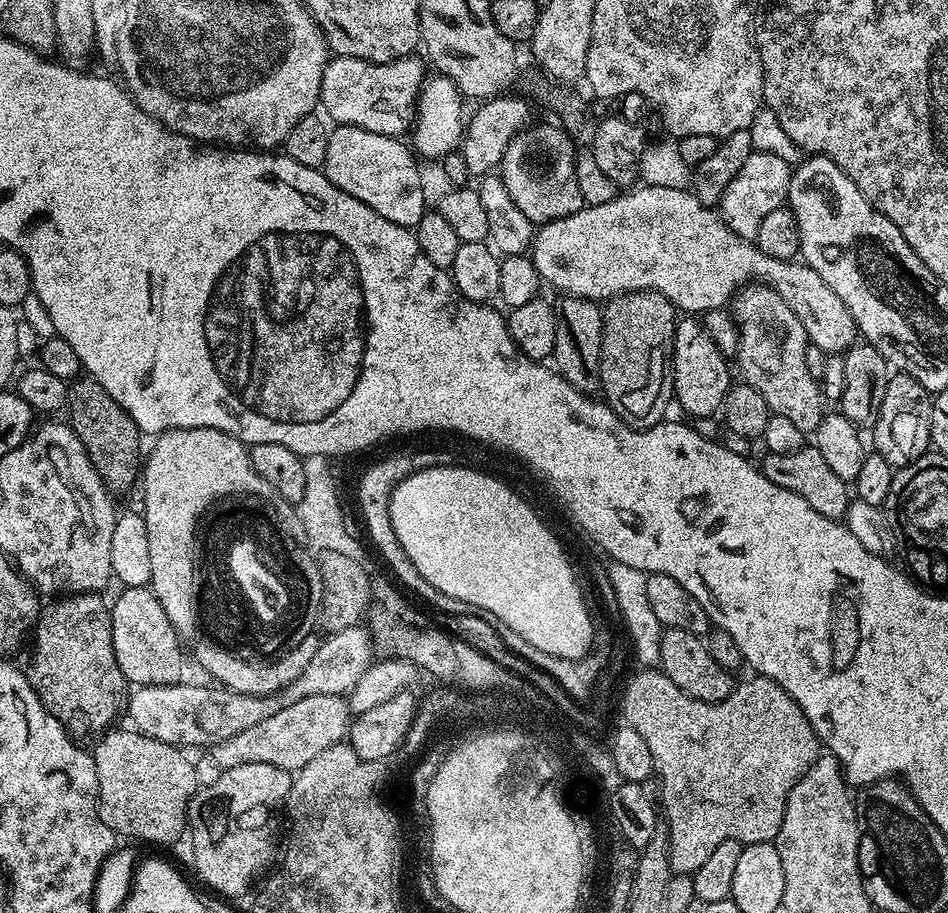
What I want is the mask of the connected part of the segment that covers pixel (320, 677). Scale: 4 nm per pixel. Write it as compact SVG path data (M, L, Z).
M364 626L344 628L340 632L328 634L328 637L325 635L320 641L314 658L310 658L310 666L306 666L303 674L279 694L253 698L243 696L241 692L230 692L223 686L207 688L204 684L188 684L189 682L167 684L166 686L145 684L137 687L127 697L126 712L128 710L128 716L132 719L130 724L133 729L142 735L148 735L150 738L156 739L162 745L178 746L178 744L189 744L192 748L203 748L204 750L211 745L221 744L224 739L241 734L242 730L247 730L257 725L258 722L265 721L272 714L277 714L284 707L298 702L299 699L307 698L310 695L336 695L343 697L351 692L352 687L358 682L358 678L362 678L362 674L366 674L368 667L374 663L372 644L374 648L373 637L372 640L368 637L368 632L364 629Z

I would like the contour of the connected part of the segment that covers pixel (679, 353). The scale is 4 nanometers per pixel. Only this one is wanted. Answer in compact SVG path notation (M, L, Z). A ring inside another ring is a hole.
M681 319L676 325L672 351L672 390L675 403L680 403L695 418L715 417L721 411L730 387L728 364L729 361L699 319Z

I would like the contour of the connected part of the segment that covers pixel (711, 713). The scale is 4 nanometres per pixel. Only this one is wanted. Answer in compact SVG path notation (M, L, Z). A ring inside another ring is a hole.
M640 670L638 672L640 673L628 685L623 685L622 708L624 708L625 718L628 719L625 720L627 727L636 730L646 742L646 746L650 746L653 769L658 776L660 772L660 796L664 799L662 816L669 824L669 866L671 871L676 874L696 872L698 866L702 866L702 862L706 862L706 858L710 858L710 854L714 851L714 846L718 846L718 842L736 840L742 845L773 843L780 833L782 818L786 814L786 802L790 798L790 790L794 790L794 786L803 778L804 772L810 770L810 766L822 752L820 739L814 734L814 730L810 726L806 714L798 706L798 702L794 698L790 698L790 694L786 694L786 690L782 690L782 686L778 686L778 682L759 674L753 675L751 677L753 680L748 680L745 684L737 683L725 700L711 704L686 694L678 686L674 686L674 682L670 682L670 678L659 670Z

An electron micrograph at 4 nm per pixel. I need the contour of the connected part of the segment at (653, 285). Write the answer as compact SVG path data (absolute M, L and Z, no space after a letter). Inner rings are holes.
M644 184L618 194L610 202L602 202L602 206L579 208L566 218L539 225L534 232L530 255L541 281L561 288L565 297L607 302L624 292L657 292L684 314L705 314L712 309L723 309L744 285L757 280L782 294L786 306L798 314L811 347L821 348L829 354L843 354L858 340L856 323L850 310L846 310L846 302L822 282L818 270L799 259L779 260L770 258L770 254L762 254L752 240L734 234L719 211L707 208L691 190Z

